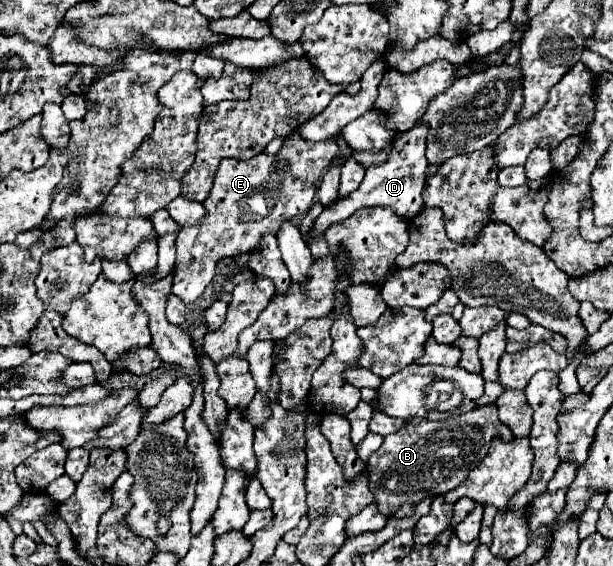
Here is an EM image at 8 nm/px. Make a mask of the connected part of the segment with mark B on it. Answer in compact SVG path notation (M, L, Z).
M494 404L478 406L468 414L452 414L446 420L426 420L426 418L410 418L402 424L402 428L396 434L390 434L384 438L382 446L370 456L366 464L366 472L370 474L370 490L374 494L374 500L378 502L378 510L382 514L390 516L398 512L404 504L418 504L422 498L432 494L444 494L446 490L452 490L460 486L468 472L474 470L480 460L486 456L492 438L502 438L504 442L510 442L514 438L512 430L498 420L498 410Z

